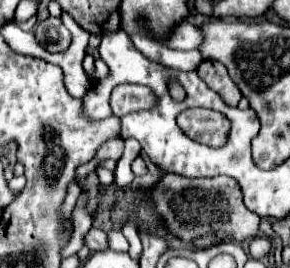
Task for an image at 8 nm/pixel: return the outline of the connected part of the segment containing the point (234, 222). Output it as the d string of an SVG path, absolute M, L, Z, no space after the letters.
M164 174L150 188L148 204L152 206L160 228L200 250L206 250L222 240L246 242L256 238L260 232L260 218L244 206L242 190L230 176L184 178L176 174Z

